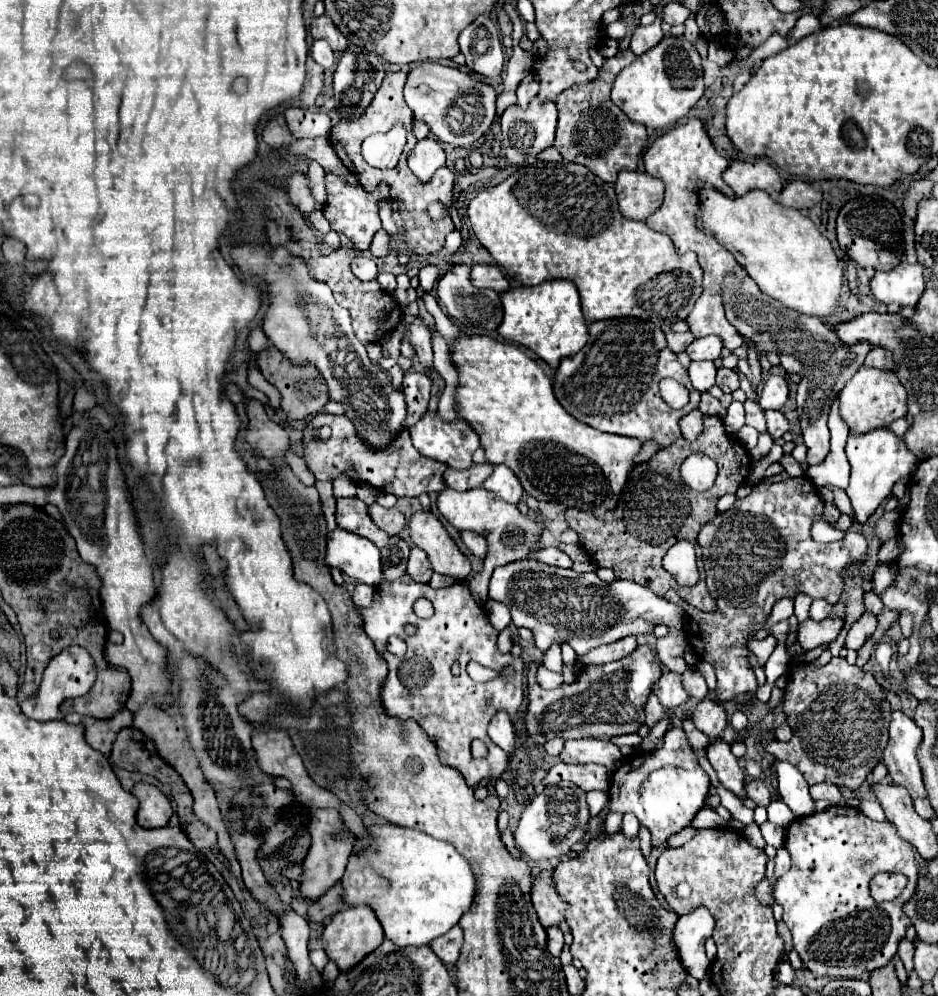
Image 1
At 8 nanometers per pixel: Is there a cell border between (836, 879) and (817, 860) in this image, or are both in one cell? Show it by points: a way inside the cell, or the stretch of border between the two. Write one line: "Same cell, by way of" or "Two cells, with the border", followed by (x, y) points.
Same cell, by way of (829, 876)

